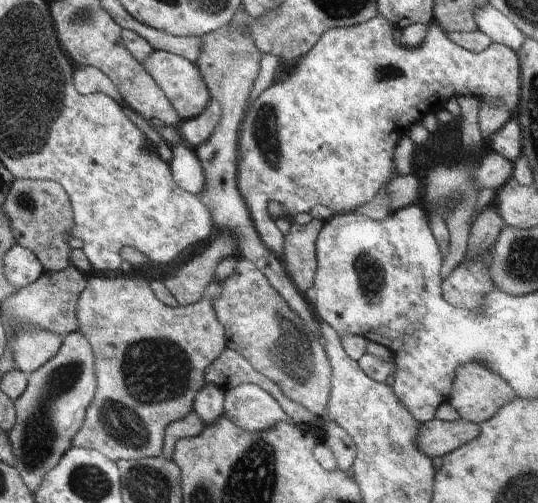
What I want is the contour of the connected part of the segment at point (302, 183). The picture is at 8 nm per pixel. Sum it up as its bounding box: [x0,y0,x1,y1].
[237,16,521,260]

